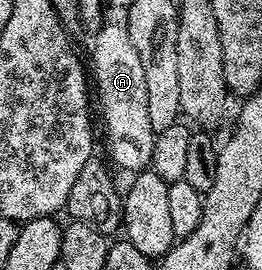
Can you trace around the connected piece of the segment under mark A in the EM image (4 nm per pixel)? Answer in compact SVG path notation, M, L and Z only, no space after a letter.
M123 21L107 22L95 31L96 39L92 42L90 72L94 81L94 94L100 100L100 110L104 116L104 138L108 141L108 154L113 162L111 165L139 172L152 161L157 135L148 114L146 72L134 49L134 43L130 41L127 25Z

